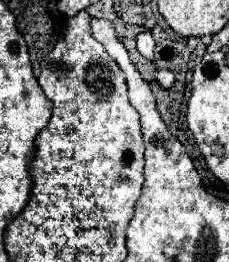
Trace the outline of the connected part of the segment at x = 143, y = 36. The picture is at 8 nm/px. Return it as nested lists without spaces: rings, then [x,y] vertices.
[[[143,29],[137,35],[137,51],[145,57],[145,59],[153,59],[153,51],[155,51],[155,41],[149,29]]]

